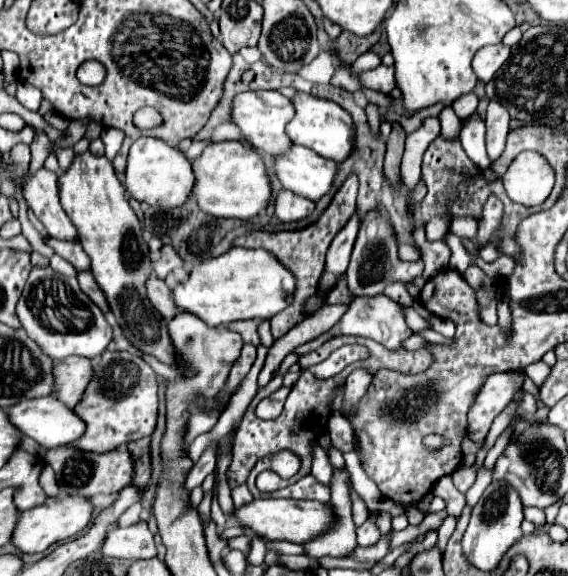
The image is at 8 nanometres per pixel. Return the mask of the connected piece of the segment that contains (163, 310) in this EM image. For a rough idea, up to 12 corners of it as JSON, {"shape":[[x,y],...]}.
{"shape":[[155,275],[147,281],[153,307],[167,319],[177,315],[173,291]]}

